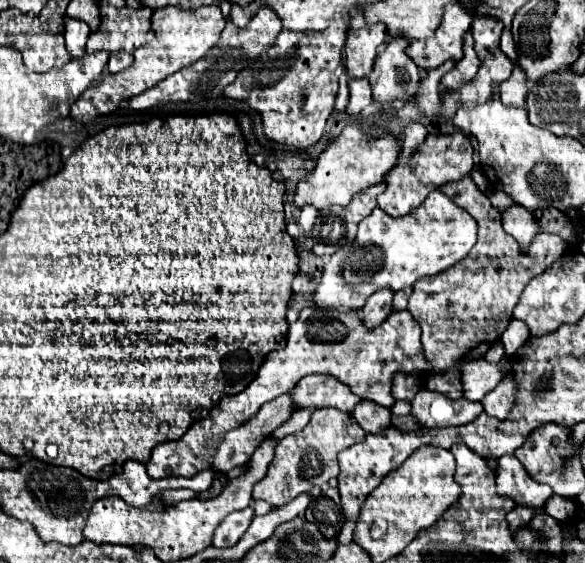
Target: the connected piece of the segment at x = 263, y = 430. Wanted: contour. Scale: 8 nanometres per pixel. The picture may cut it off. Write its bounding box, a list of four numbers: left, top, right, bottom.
[213,394,293,472]

